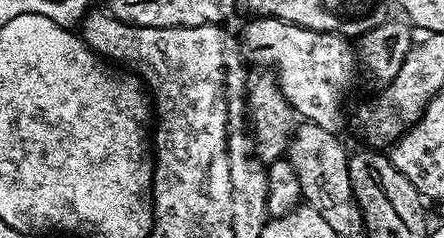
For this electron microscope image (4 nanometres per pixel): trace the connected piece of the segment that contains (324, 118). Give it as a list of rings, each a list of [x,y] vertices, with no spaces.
[[[272,16],[252,18],[244,28],[244,33],[239,33],[238,43],[241,53],[249,65],[269,69],[276,74],[276,81],[286,94],[286,102],[294,106],[297,117],[309,124],[317,124],[326,130],[339,133],[340,123],[344,120],[344,112],[340,103],[344,95],[352,88],[352,79],[358,73],[358,52],[353,41],[346,36],[339,36],[337,32],[319,32],[291,24],[285,20],[275,20]]]

